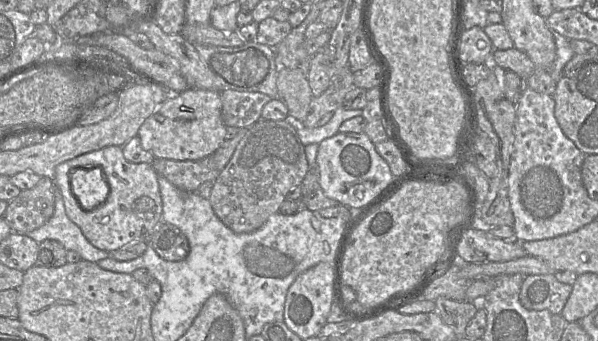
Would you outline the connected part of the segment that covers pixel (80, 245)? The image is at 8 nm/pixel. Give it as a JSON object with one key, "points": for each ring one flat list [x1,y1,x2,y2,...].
{"points":[[57,187,52,217,44,225,26,233,26,235,37,243,46,239,57,240,66,250,76,251,86,261,98,262,109,257,109,252,93,246,81,229,68,218,63,198]]}

